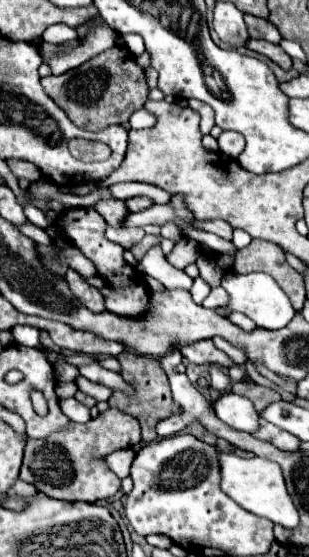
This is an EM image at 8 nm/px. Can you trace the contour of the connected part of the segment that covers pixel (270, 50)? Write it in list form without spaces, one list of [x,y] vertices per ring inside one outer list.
[[[249,40],[247,48],[253,52],[259,52],[267,58],[271,58],[275,64],[279,64],[283,70],[291,70],[291,58],[287,52],[283,52],[283,48],[279,44],[271,44],[267,40]]]

